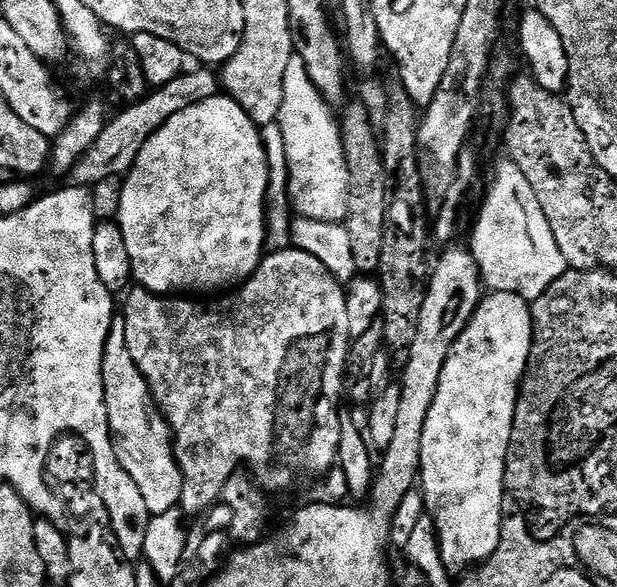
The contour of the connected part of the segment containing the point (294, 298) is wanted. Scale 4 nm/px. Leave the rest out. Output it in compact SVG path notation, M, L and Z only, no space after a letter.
M297 249L267 254L258 264L253 275L233 293L222 297L227 299L222 299L219 303L202 303L206 301L195 301L190 297L154 295L139 286L135 286L126 297L124 318L128 353L132 353L132 361L137 365L141 375L146 378L150 392L154 394L154 402L158 404L158 410L165 415L167 423L170 424L174 459L182 471L180 511L183 516L198 517L210 510L221 498L225 483L232 476L239 474L243 470L242 466L250 467L249 474L256 480L257 486L270 492L286 491L297 481L298 475L322 475L330 466L334 467L337 464L343 421L343 416L338 415L338 406L341 405L342 399L344 403L344 388L352 340L348 329L348 305L343 284L326 272L326 267L319 259Z

